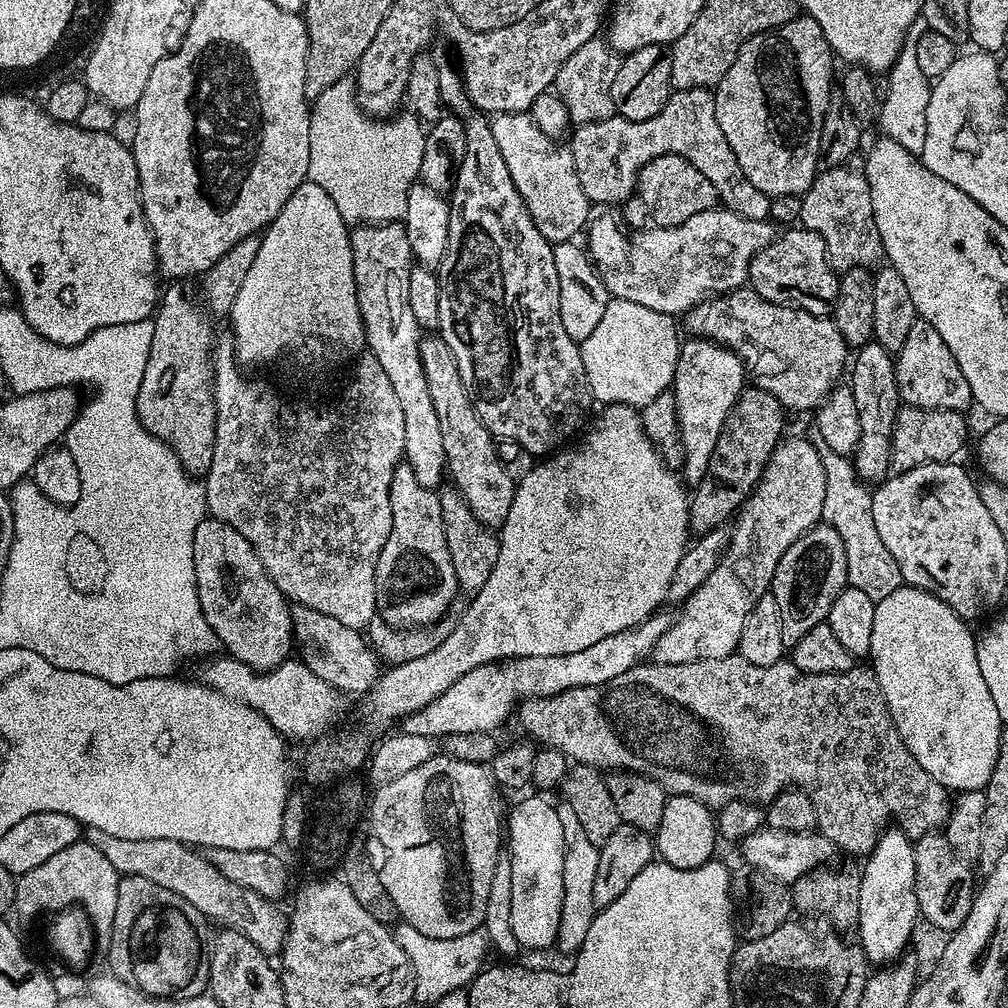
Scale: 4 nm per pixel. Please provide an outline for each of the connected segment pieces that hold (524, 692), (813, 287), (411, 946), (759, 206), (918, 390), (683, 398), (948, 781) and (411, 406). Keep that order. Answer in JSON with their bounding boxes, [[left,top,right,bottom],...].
[[402,610,673,738],[747,226,839,317],[393,922,492,1006],[570,88,773,220],[894,318,973,413],[670,338,746,485],[868,586,1002,794],[350,222,448,489]]

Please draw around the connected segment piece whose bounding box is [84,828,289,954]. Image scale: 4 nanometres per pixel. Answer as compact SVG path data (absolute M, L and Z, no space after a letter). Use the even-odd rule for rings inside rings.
M88 828L85 841L101 850L109 859L117 873L123 876L147 878L150 882L171 890L185 898L205 919L218 921L227 929L244 933L267 954L276 954L283 949L288 937L288 923L285 913L276 909L277 905L252 889L243 888L230 882L207 860L189 845L174 839L130 839L117 838L97 828Z

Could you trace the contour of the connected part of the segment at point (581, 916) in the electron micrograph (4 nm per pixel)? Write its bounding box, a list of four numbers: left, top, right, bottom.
[554,803,600,954]

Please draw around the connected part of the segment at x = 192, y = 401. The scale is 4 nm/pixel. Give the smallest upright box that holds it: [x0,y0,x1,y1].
[136,282,216,477]

